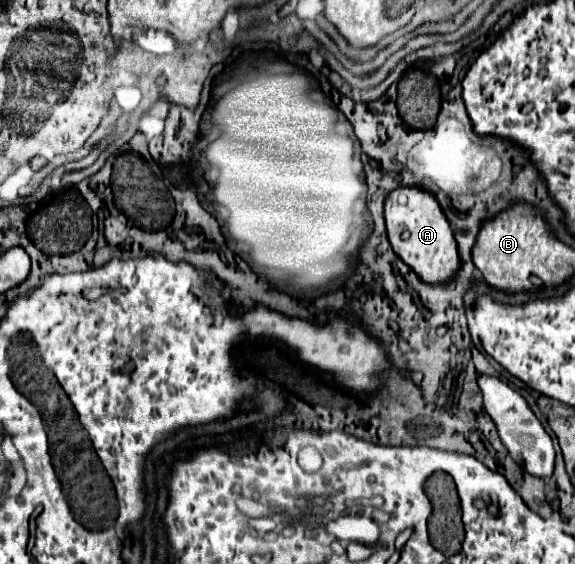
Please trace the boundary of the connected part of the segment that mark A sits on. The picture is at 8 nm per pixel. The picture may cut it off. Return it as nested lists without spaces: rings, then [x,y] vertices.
[[[398,188],[384,204],[388,240],[394,252],[426,284],[448,284],[460,270],[460,256],[448,220],[432,194],[420,188]]]

